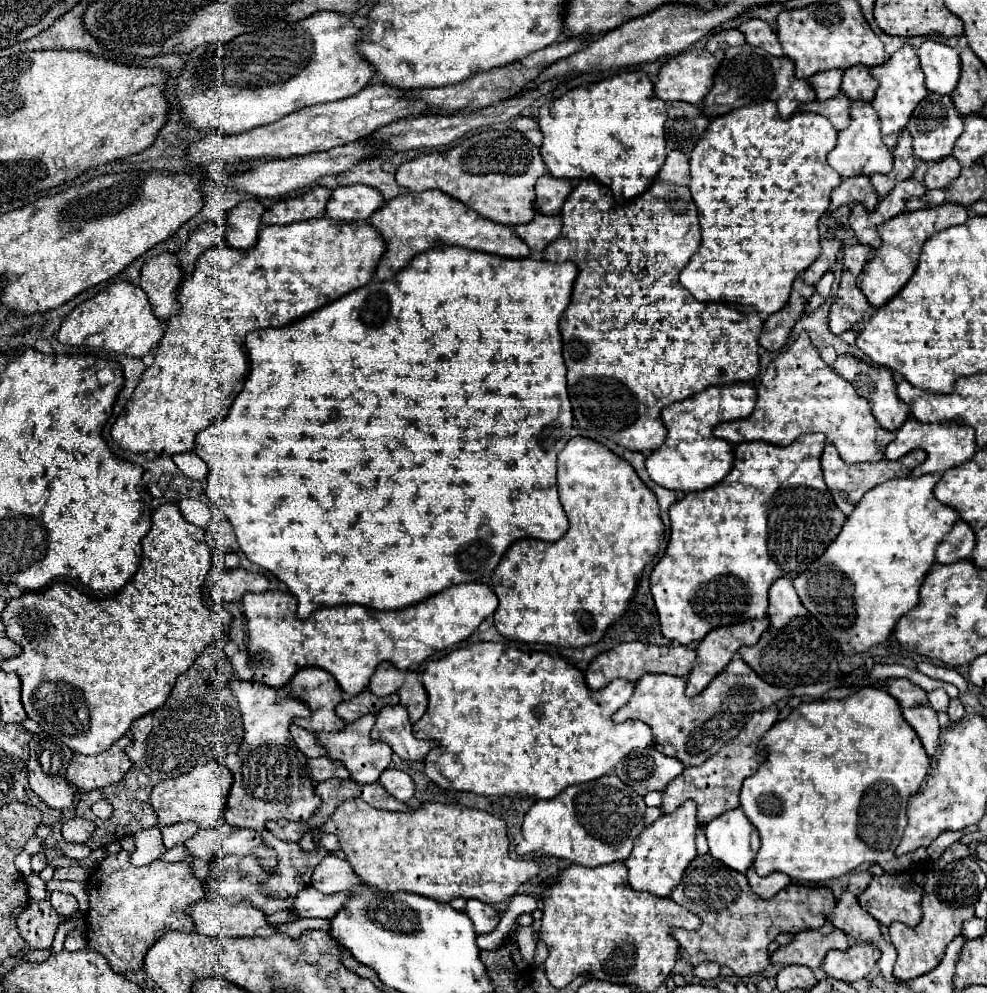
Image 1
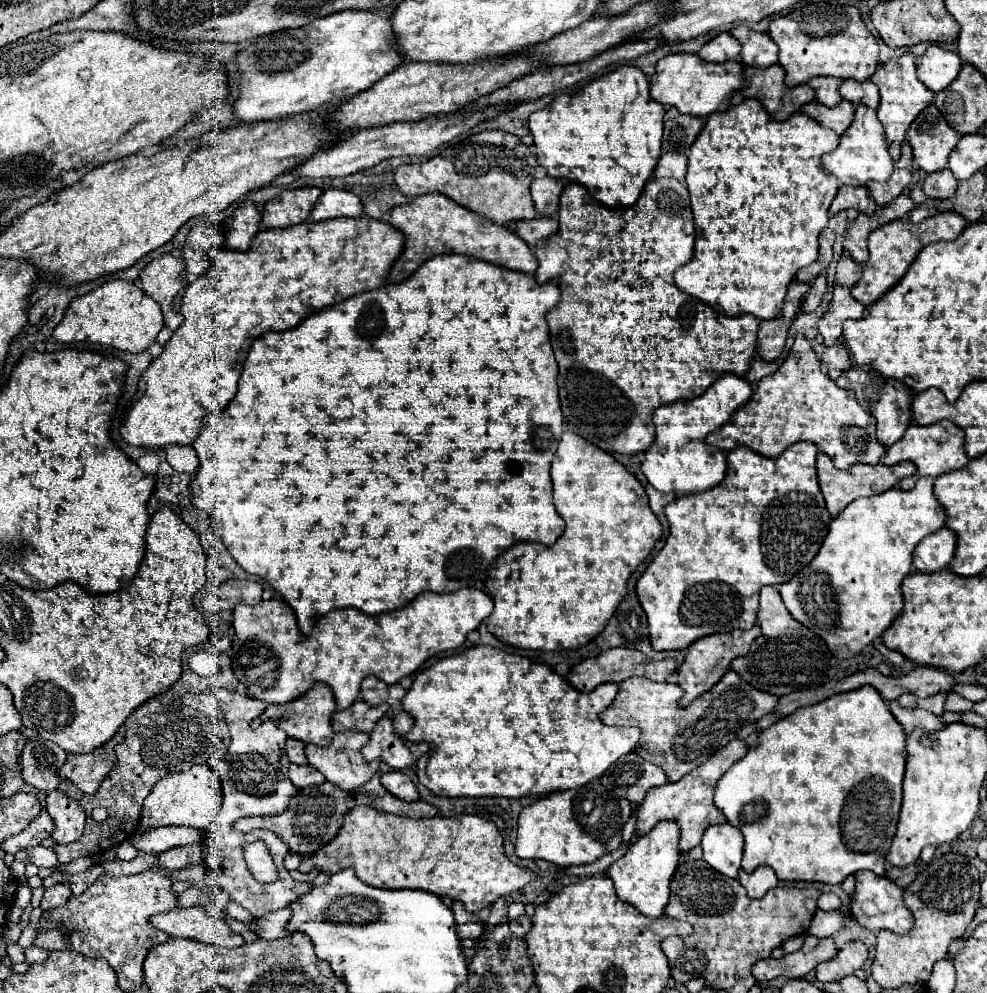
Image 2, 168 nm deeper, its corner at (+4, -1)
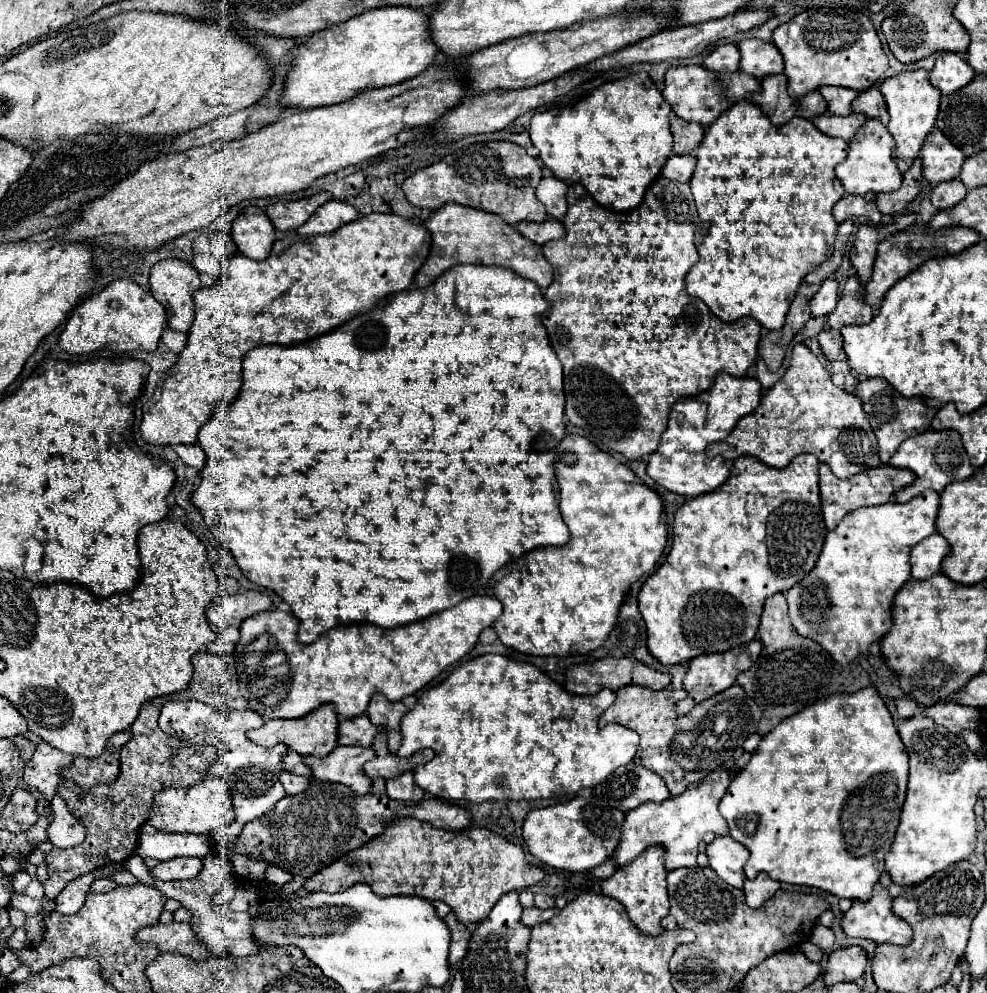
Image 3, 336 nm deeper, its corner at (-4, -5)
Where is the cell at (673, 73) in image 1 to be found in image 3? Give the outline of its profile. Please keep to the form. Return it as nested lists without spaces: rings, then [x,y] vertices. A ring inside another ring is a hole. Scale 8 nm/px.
[[[701,65],[689,67],[671,67],[665,73],[665,89],[663,97],[671,105],[673,113],[685,121],[699,123],[703,127],[711,125],[723,111],[727,111],[733,103],[747,97],[747,93],[759,91],[759,81],[747,73],[713,73]]]

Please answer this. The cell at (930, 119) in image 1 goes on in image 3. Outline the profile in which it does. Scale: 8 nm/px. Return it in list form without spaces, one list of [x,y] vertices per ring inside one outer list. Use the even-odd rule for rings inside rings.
[[[935,127],[921,149],[921,161],[923,177],[929,183],[937,185],[959,177],[961,165],[965,163],[965,155],[955,145],[951,145],[951,141]]]

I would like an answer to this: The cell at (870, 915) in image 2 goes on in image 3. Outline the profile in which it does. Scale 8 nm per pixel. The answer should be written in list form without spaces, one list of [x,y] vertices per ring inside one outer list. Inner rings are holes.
[[[879,883],[875,885],[873,897],[867,903],[853,903],[851,909],[843,915],[841,927],[849,937],[863,937],[877,945],[893,943],[907,945],[911,943],[911,927],[891,913],[889,891]]]

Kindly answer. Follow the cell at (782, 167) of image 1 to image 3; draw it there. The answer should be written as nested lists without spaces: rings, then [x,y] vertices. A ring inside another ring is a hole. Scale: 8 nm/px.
[[[739,101],[719,115],[697,147],[697,167],[689,183],[699,213],[695,227],[699,263],[687,273],[687,293],[699,297],[723,321],[753,317],[765,329],[779,331],[803,277],[827,261],[833,251],[837,223],[831,209],[845,193],[835,167],[847,153],[847,141],[823,135],[803,117],[775,127],[759,107],[747,101]]]

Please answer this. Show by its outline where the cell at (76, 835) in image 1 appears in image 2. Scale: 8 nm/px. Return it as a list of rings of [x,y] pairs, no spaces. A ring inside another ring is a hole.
[[[61,791],[47,795],[47,811],[55,823],[53,839],[55,843],[73,843],[83,835],[85,813],[77,801],[65,797]]]

